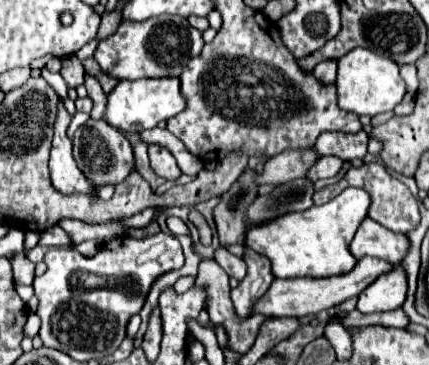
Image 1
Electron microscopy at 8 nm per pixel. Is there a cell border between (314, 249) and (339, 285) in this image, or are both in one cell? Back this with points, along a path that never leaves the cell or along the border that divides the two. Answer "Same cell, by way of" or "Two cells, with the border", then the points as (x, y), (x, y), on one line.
Two cells, with the border (276, 277), (285, 280), (302, 277), (329, 278), (329, 276), (338, 276), (342, 273), (351, 272), (357, 265), (358, 259)

